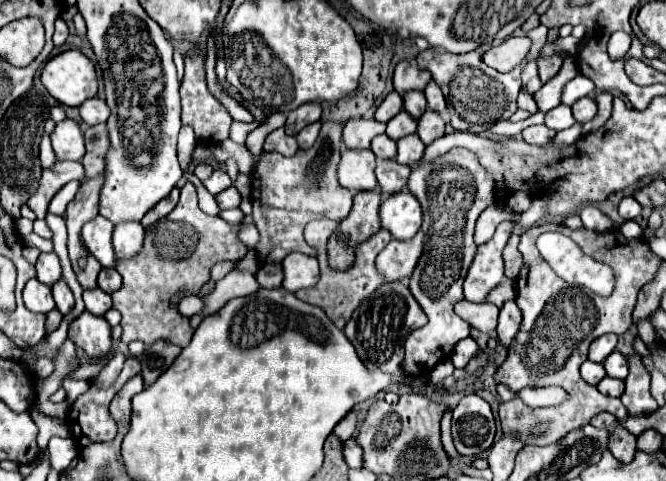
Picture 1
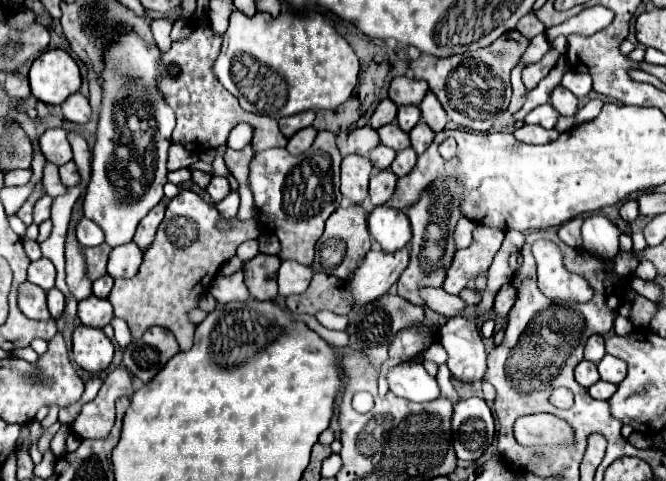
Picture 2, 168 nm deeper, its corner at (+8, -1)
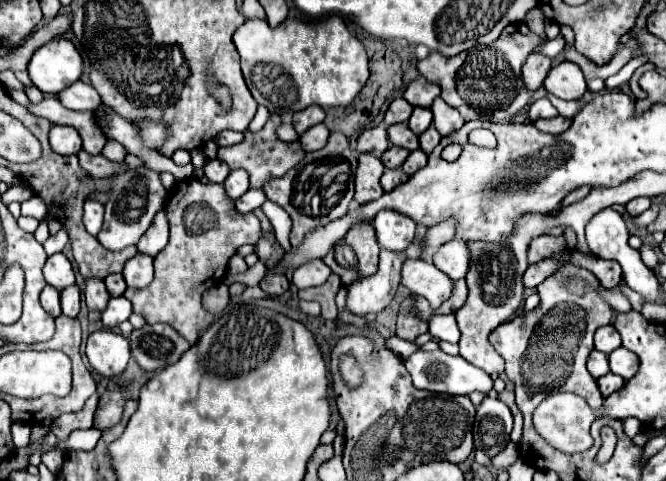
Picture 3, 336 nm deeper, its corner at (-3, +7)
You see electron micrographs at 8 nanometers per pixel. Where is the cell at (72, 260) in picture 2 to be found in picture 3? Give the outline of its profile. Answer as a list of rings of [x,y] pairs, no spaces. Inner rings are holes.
[[[89,278],[87,282],[85,282],[85,302],[87,302],[87,308],[89,310],[97,310],[97,312],[101,312],[103,308],[105,308],[105,304],[107,304],[107,300],[109,300],[111,296],[107,294],[107,290],[105,290],[105,284],[99,280],[99,278]]]

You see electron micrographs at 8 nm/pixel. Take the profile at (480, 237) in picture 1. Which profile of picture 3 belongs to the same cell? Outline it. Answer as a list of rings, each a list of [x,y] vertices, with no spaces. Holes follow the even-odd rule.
[[[451,218],[451,220],[445,220],[433,228],[427,230],[427,244],[425,244],[425,252],[431,252],[433,248],[439,248],[441,244],[449,242],[455,238],[455,232],[457,232],[457,220]]]

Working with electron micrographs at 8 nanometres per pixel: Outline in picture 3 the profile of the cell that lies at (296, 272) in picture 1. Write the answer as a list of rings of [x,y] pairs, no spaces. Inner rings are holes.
[[[309,260],[305,264],[301,264],[299,268],[295,268],[293,272],[293,284],[297,288],[309,288],[309,286],[319,286],[327,280],[327,276],[331,274],[331,270],[323,264],[323,260]]]

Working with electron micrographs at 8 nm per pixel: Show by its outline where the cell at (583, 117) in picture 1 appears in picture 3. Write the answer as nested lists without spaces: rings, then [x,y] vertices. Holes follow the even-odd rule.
[[[573,62],[553,64],[543,86],[547,92],[551,92],[561,100],[579,100],[587,92],[583,72]]]

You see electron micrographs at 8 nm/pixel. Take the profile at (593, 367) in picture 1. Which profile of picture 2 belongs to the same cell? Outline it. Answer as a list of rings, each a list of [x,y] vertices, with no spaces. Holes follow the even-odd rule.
[[[582,360],[582,362],[576,366],[576,382],[580,382],[584,388],[590,388],[590,386],[596,384],[598,380],[600,380],[600,376],[598,376],[598,370],[596,370],[596,364],[594,364],[594,362]]]

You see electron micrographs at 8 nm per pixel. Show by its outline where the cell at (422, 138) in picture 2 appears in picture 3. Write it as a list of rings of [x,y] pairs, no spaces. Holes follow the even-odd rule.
[[[429,126],[421,136],[419,136],[419,142],[421,142],[421,150],[423,152],[431,152],[437,144],[439,144],[439,140],[441,140],[441,134],[435,130],[435,126]]]

